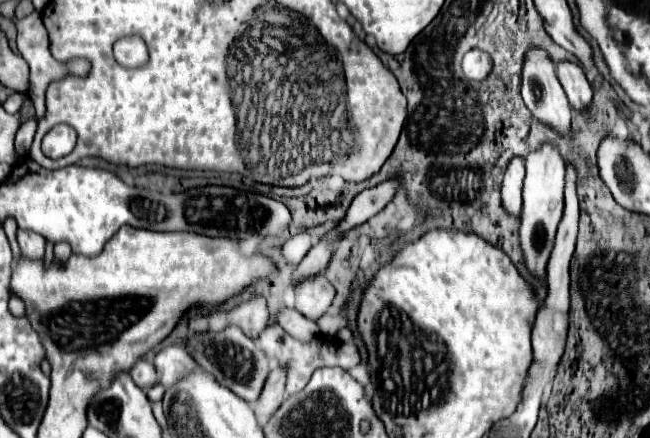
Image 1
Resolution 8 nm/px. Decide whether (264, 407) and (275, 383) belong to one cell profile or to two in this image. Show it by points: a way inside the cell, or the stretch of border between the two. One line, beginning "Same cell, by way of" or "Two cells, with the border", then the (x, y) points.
Same cell, by way of (272, 395)

